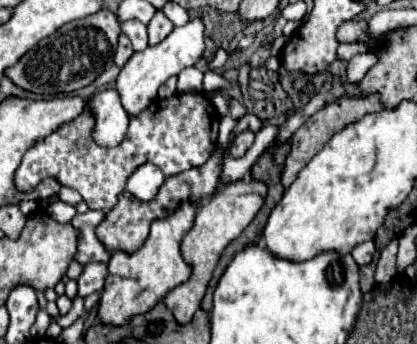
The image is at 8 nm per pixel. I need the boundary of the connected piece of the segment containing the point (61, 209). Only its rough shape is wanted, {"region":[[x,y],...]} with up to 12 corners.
{"region":[[53,202],[47,214],[59,222],[71,222],[75,206]]}

